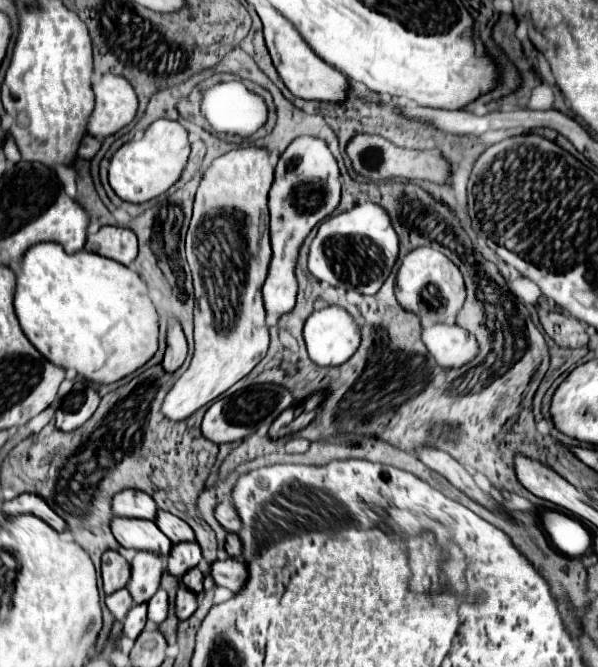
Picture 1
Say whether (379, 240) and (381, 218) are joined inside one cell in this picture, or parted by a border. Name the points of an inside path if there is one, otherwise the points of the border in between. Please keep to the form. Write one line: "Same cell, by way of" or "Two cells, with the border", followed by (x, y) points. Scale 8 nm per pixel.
Same cell, by way of (376, 229)

